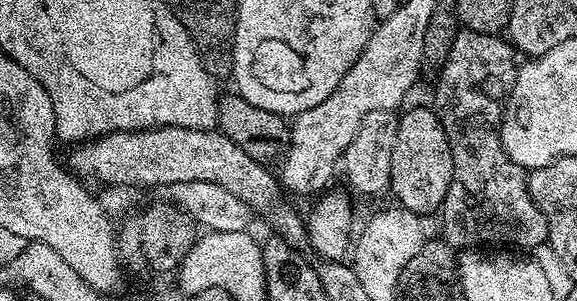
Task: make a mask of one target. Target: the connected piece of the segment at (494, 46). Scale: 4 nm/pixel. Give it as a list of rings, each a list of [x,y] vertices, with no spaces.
[[[461,29],[440,68],[441,80],[432,106],[451,149],[453,180],[439,218],[445,226],[444,242],[454,249],[481,249],[484,243],[514,243],[536,249],[549,238],[549,221],[531,197],[526,168],[511,161],[501,144],[499,128],[518,66],[508,38]]]

